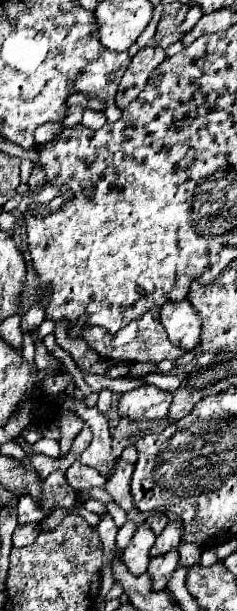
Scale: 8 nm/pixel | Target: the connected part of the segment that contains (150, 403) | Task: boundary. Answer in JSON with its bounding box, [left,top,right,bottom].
[118,384,172,420]

